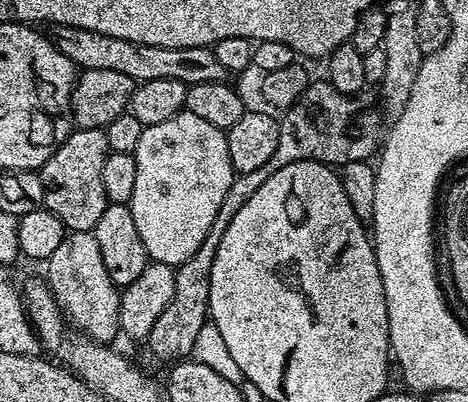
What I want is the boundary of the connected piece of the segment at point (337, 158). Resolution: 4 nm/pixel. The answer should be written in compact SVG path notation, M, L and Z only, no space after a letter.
M328 80L321 81L311 81L304 96L300 96L300 100L296 100L296 104L289 106L281 115L278 124L280 141L276 143L276 152L272 152L269 160L253 172L234 175L232 188L228 188L200 248L196 248L196 252L192 252L192 256L188 256L184 264L176 267L176 292L172 292L168 308L160 312L160 320L152 324L148 339L152 357L159 358L165 364L173 364L193 355L196 336L200 336L200 328L208 324L212 260L216 260L216 248L220 248L220 239L228 224L232 224L236 212L244 208L244 204L252 197L252 192L256 192L256 188L260 188L260 184L264 184L264 180L268 180L272 172L280 172L284 164L297 162L322 162L331 168L341 168L352 161L365 162L375 157L380 146L380 135L383 133L377 112L366 106L357 106L354 103L357 101L352 100L351 95L340 92Z

